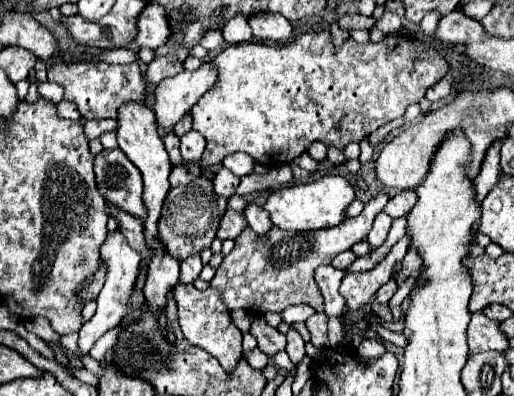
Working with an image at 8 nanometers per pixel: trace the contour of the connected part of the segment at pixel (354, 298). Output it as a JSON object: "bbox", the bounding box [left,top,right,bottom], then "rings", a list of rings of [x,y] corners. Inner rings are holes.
{"bbox":[340,236,408,312],"rings":[[[406,236],[390,250],[388,258],[384,262],[380,262],[374,270],[368,270],[368,272],[348,272],[342,280],[342,286],[340,286],[340,294],[346,298],[346,304],[348,311],[354,312],[354,310],[360,310],[364,308],[376,294],[376,290],[386,284],[392,276],[392,270],[394,266],[404,258],[408,246],[406,246]]]}

